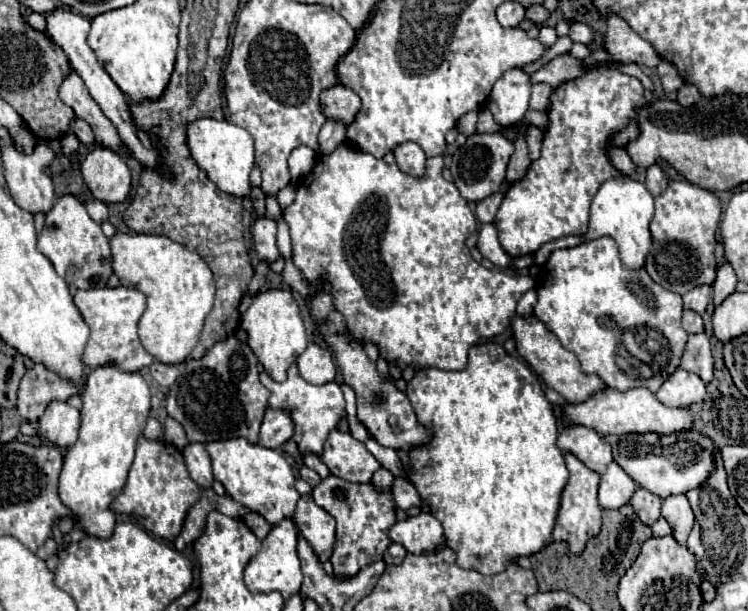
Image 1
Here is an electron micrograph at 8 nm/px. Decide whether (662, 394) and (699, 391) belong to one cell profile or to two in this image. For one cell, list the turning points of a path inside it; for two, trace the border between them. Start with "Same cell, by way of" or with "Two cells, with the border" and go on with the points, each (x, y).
Same cell, by way of (676, 392)

